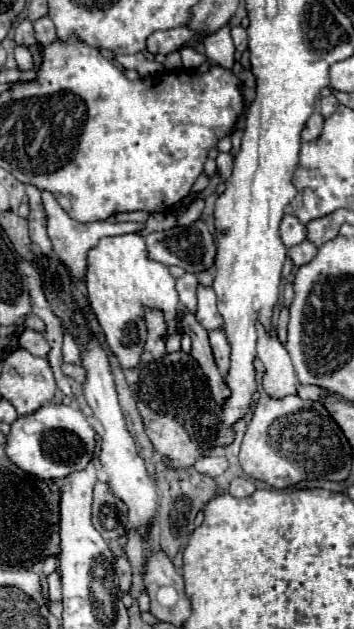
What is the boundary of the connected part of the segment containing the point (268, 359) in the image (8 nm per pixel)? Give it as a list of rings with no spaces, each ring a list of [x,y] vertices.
[[[259,327],[259,341],[257,341],[257,357],[265,365],[265,377],[263,377],[263,389],[279,399],[285,395],[297,393],[297,375],[291,365],[291,357],[287,349],[279,343],[275,333],[265,333]]]

